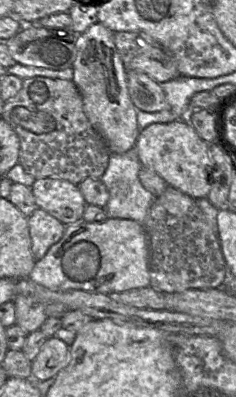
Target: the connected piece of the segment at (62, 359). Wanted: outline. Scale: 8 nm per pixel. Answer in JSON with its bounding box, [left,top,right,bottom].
[31,336,70,381]

